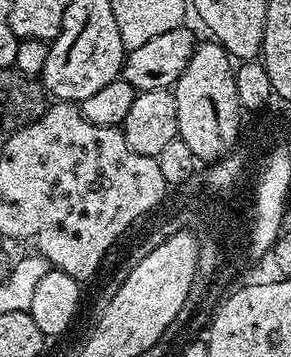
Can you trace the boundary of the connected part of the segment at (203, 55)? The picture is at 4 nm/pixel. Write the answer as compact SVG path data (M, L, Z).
M207 40L206 43L195 45L194 55L184 68L184 72L178 77L172 87L172 93L176 100L176 120L178 121L178 137L192 148L194 155L203 163L211 164L226 157L233 151L234 145L238 142L238 129L242 126L243 111L238 105L238 93L236 92L236 70L232 65L232 59L225 48L219 42Z

